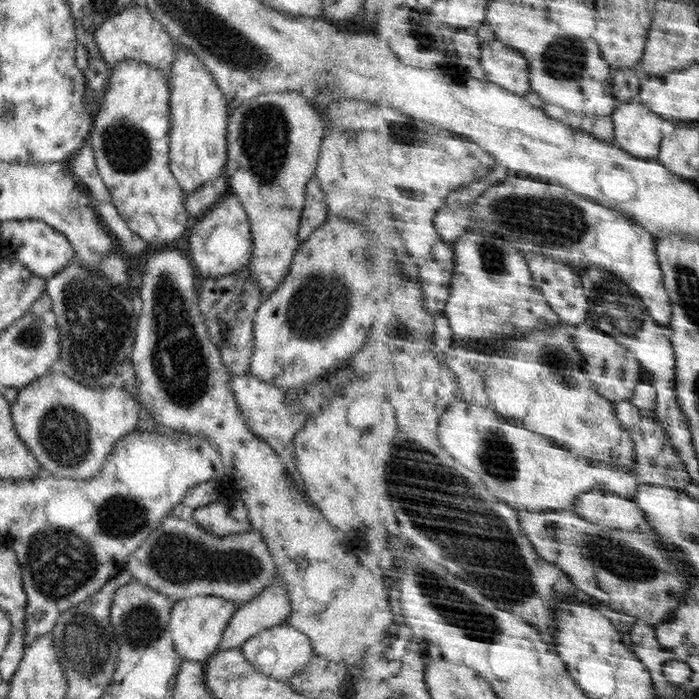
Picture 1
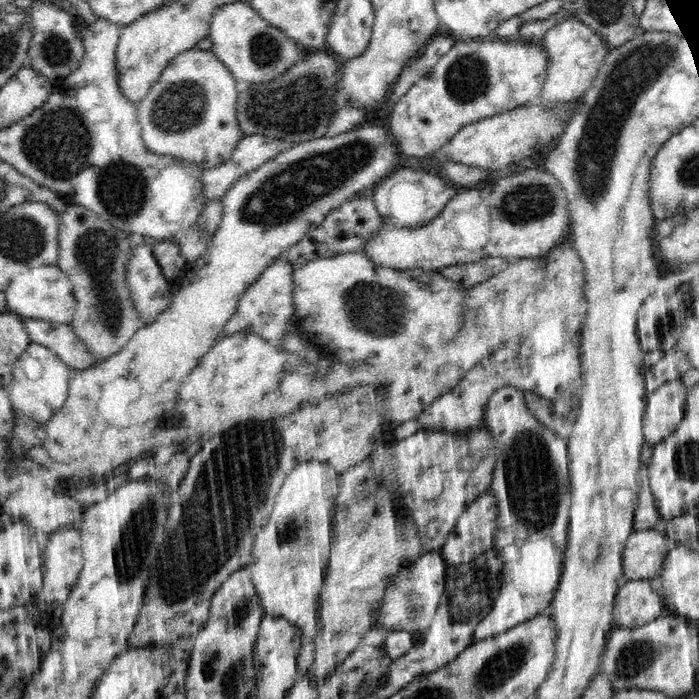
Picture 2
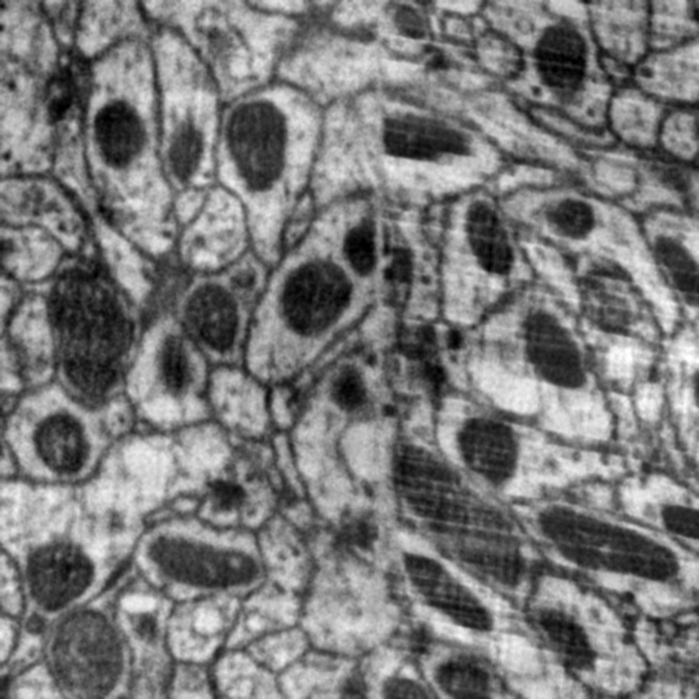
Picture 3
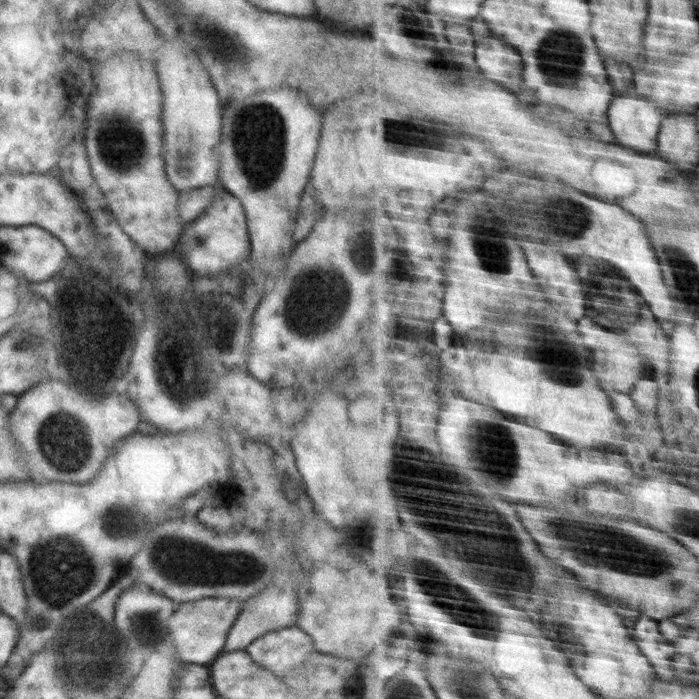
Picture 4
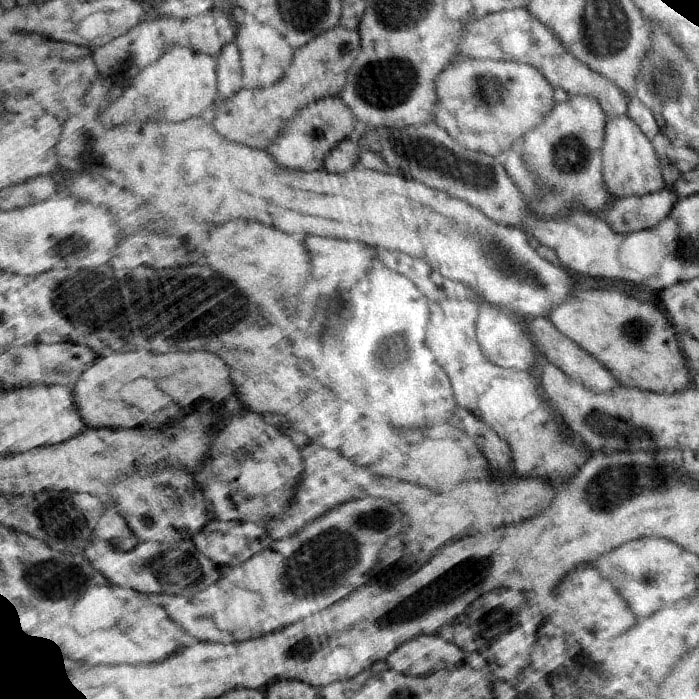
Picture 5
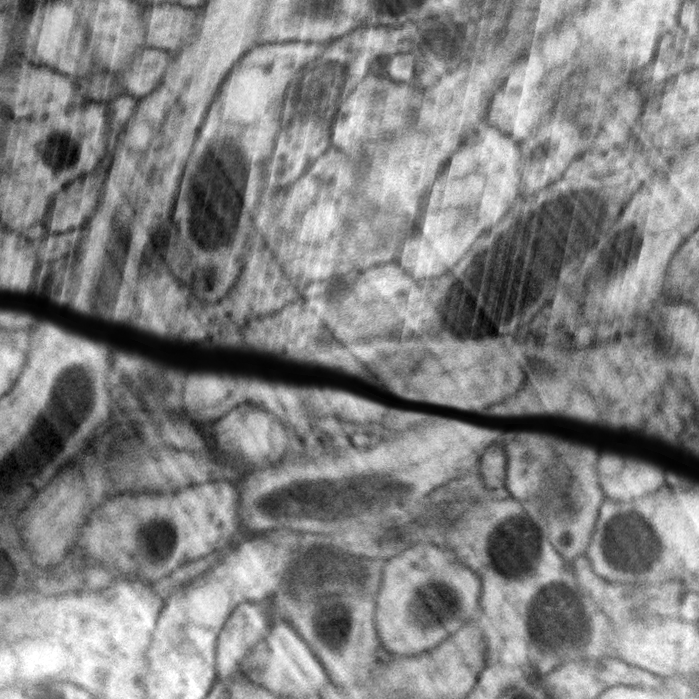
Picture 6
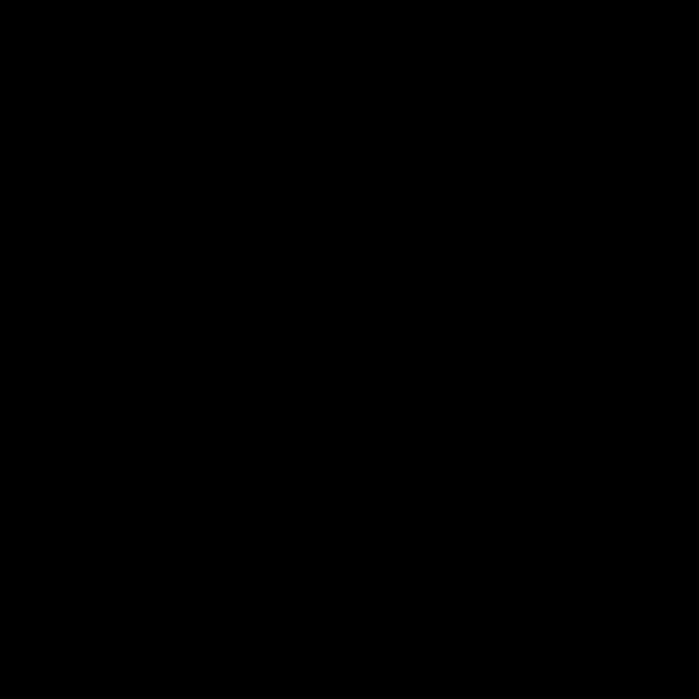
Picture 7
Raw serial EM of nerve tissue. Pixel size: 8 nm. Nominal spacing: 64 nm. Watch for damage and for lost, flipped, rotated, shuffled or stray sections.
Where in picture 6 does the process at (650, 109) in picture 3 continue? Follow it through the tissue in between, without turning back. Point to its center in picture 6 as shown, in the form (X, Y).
(144, 72)

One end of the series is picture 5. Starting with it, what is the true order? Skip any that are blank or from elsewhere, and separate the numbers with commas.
5, 6, 2, 1, 4, 3

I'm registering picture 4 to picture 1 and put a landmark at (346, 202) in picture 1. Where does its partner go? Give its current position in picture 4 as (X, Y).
(343, 202)

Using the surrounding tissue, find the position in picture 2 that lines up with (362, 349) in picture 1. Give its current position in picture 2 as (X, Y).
(354, 361)

